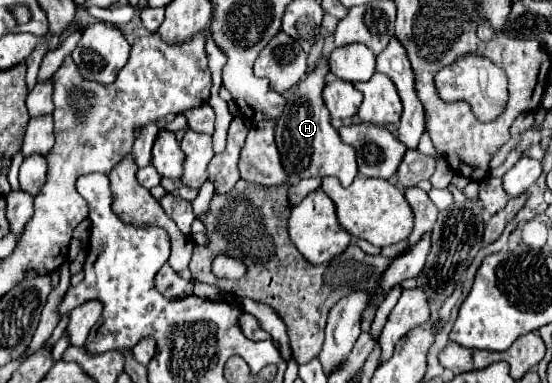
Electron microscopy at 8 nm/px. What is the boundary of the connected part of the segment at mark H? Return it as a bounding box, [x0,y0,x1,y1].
[275,59,357,187]

